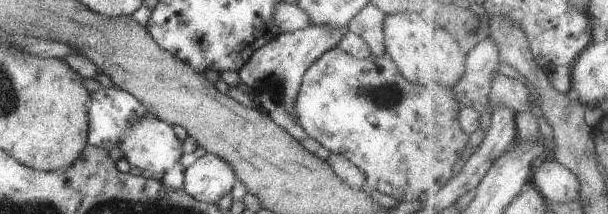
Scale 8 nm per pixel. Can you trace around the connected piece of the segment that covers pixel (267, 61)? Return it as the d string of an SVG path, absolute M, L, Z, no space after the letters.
M309 26L305 29L299 29L293 32L287 32L279 34L275 39L272 39L265 46L261 46L258 50L255 50L254 54L251 54L251 58L245 62L245 65L238 71L240 83L242 88L245 90L256 90L261 88L263 84L267 83L280 83L283 86L283 108L295 118L295 122L297 122L297 114L295 114L295 108L293 108L293 104L295 104L295 98L297 98L297 94L299 94L299 90L301 88L301 82L303 80L303 76L307 71L307 68L311 66L315 60L318 60L325 52L329 51L331 48L335 48L335 46L339 45L341 42L341 38L343 38L346 31L341 30L341 28L337 28L337 30L333 30L333 28L327 28L327 26Z

